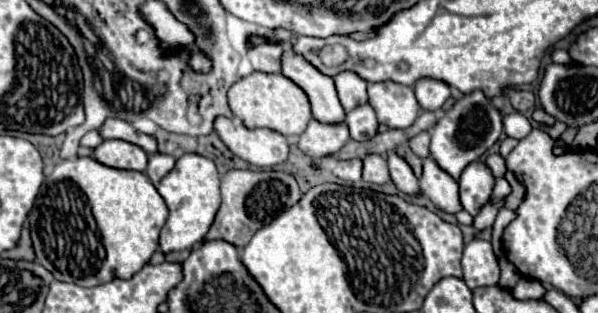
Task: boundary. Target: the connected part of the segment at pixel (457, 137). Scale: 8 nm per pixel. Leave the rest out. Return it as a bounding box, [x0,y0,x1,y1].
[431,90,503,180]

